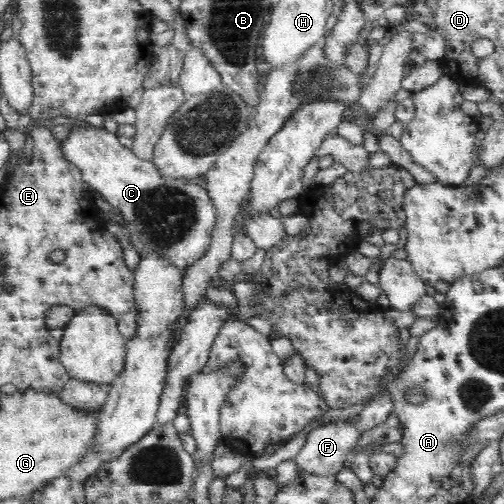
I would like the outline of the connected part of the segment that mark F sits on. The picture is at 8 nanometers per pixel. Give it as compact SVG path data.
M336 421L315 428L294 457L299 476L336 476L351 458L358 429L348 421Z

